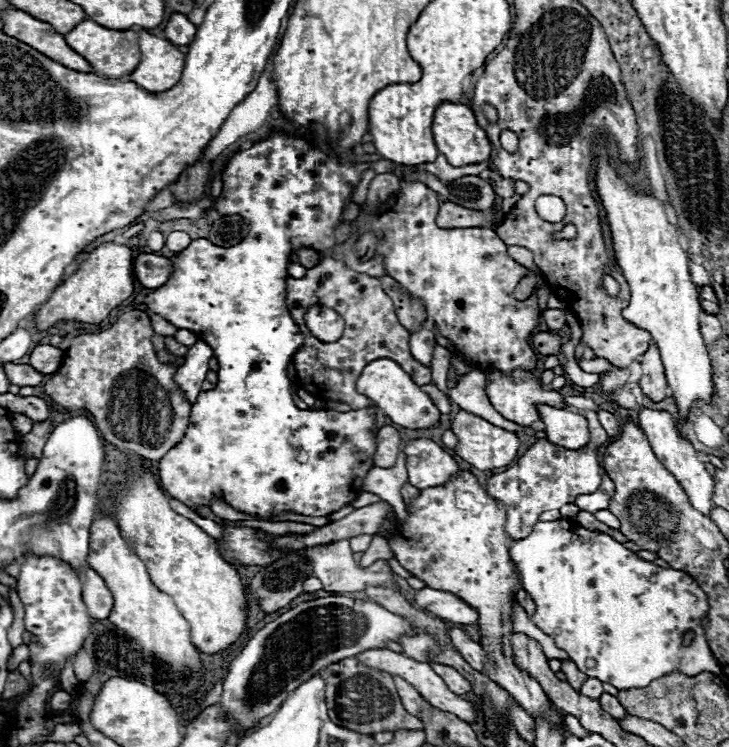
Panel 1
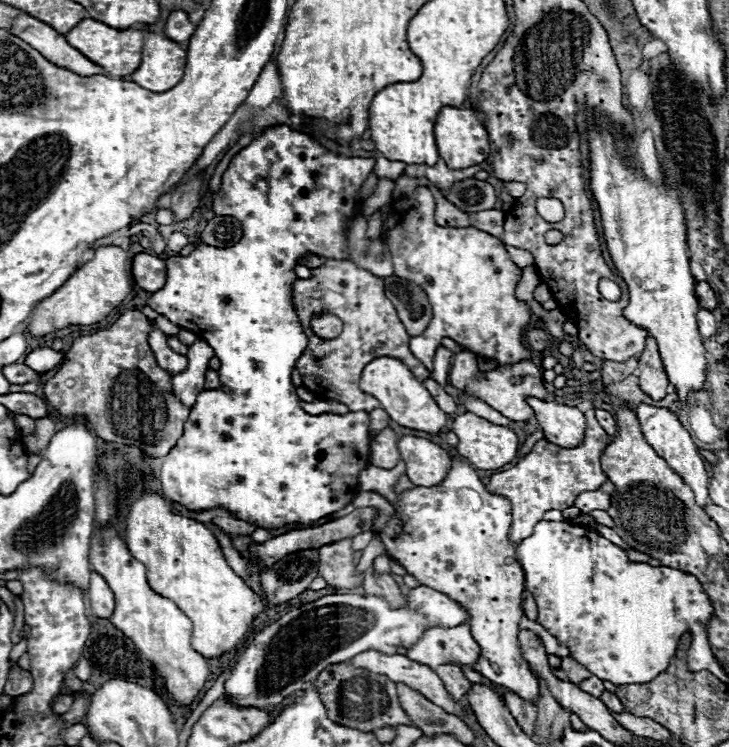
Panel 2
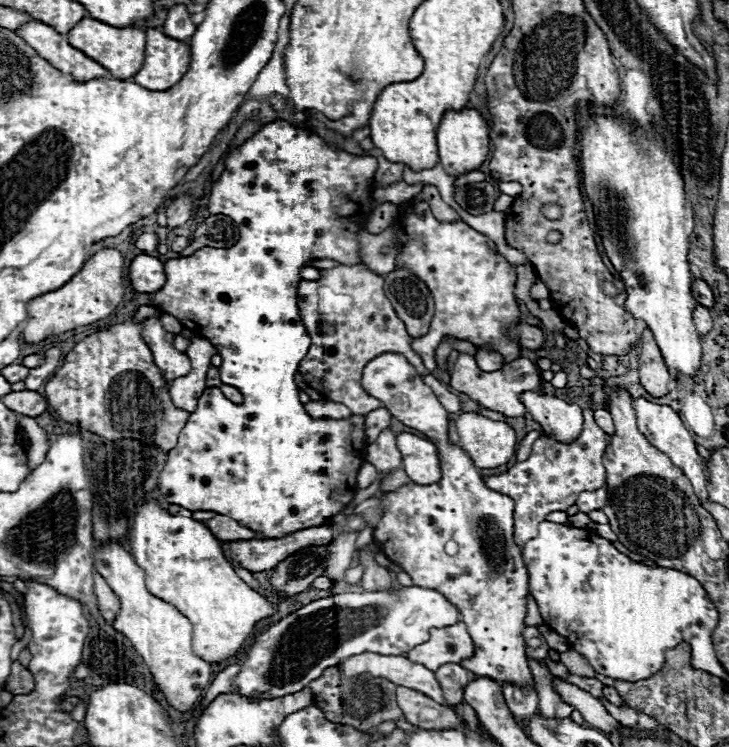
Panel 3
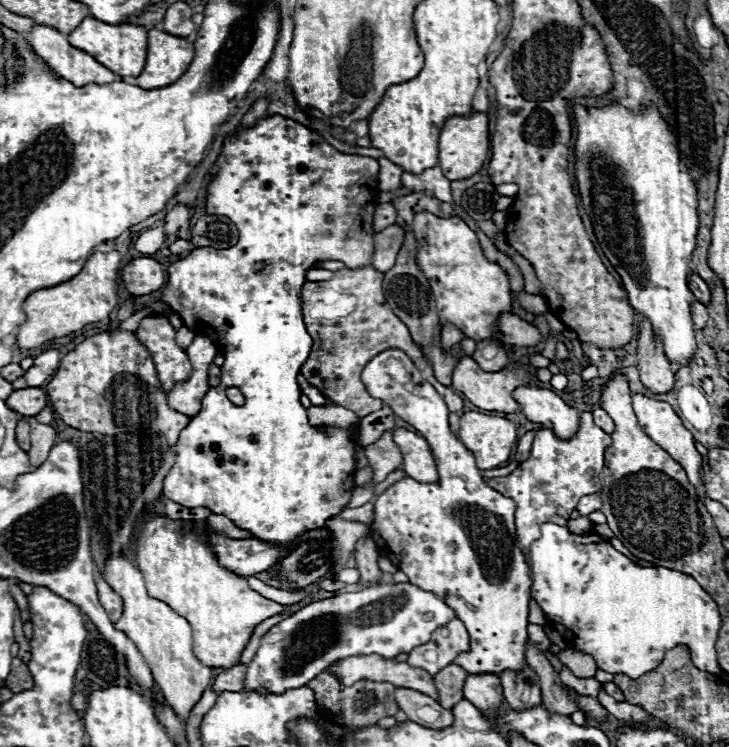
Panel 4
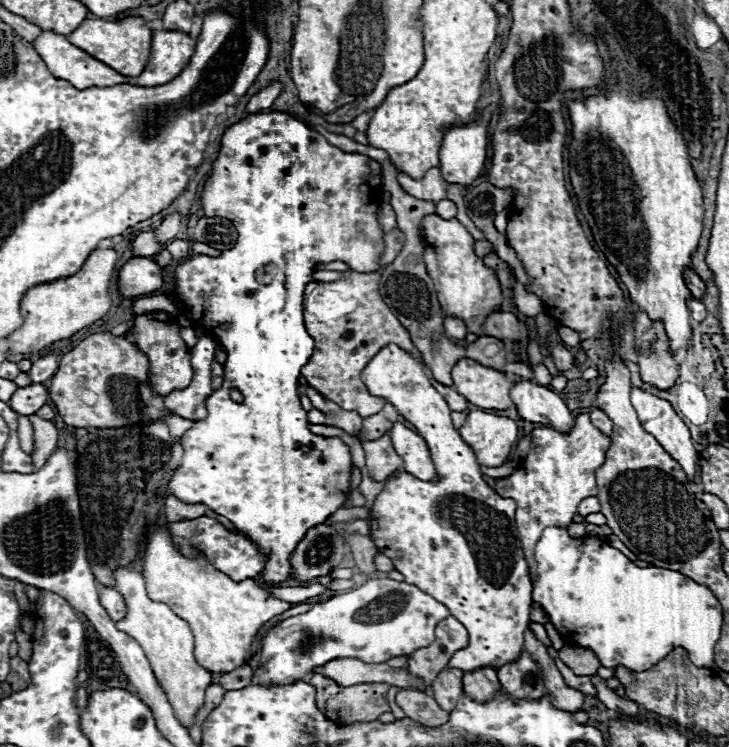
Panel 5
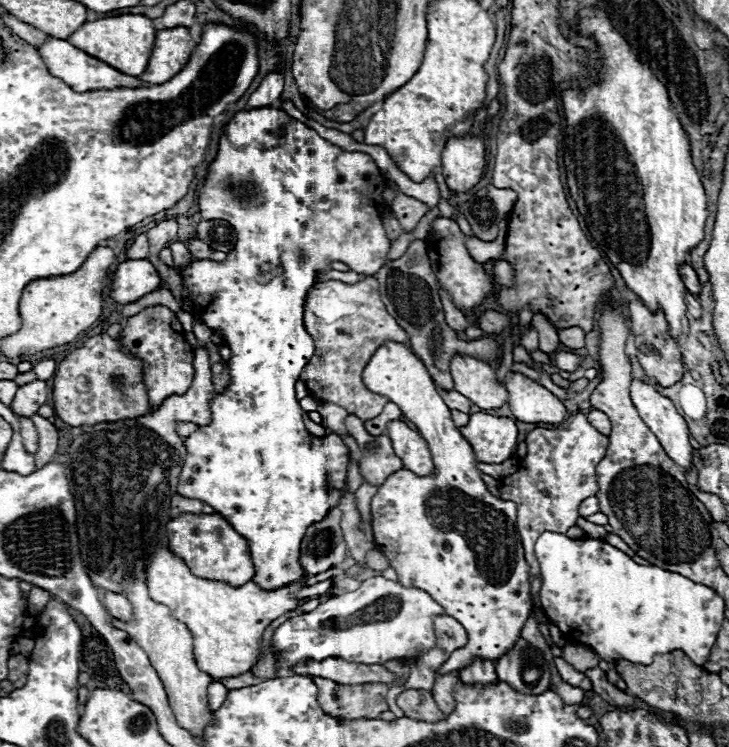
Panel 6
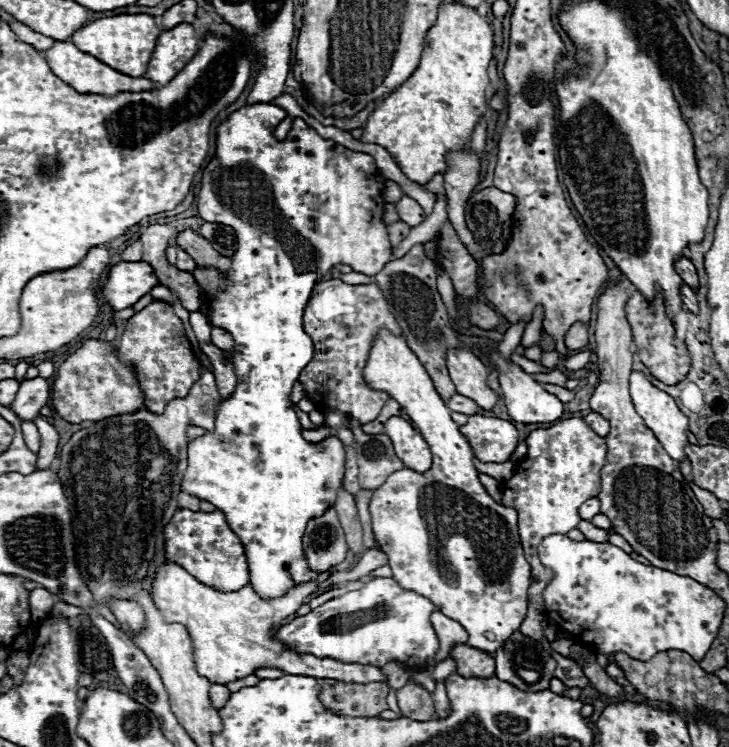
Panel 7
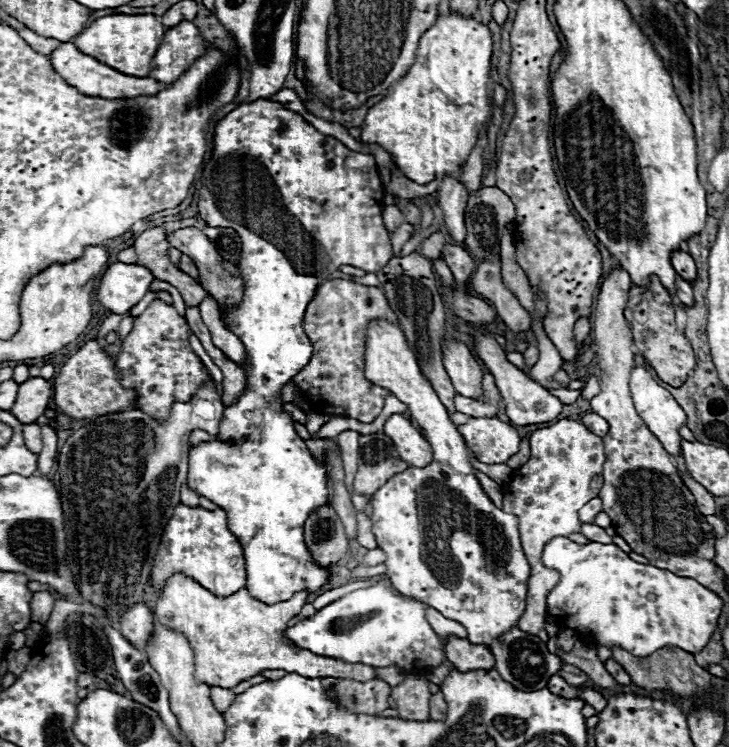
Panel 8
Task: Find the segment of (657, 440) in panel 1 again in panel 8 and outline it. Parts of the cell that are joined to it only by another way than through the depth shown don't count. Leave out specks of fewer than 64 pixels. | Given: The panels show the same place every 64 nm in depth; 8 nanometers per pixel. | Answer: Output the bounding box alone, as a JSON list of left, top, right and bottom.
[630,364,686,454]

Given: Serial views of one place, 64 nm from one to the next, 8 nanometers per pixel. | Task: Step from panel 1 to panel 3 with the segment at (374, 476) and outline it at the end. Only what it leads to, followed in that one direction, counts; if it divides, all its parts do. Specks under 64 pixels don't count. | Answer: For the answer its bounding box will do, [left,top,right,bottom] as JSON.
[356,462,380,488]

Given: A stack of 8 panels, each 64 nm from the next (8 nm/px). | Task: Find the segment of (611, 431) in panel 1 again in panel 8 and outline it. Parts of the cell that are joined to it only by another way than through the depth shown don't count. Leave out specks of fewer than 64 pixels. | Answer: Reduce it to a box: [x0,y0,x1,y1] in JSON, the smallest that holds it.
[582,412,608,436]

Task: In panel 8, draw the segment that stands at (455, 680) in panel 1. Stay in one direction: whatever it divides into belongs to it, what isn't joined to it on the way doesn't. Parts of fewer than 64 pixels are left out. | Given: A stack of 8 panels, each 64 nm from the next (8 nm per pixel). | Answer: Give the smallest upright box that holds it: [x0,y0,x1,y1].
[430,692,446,722]

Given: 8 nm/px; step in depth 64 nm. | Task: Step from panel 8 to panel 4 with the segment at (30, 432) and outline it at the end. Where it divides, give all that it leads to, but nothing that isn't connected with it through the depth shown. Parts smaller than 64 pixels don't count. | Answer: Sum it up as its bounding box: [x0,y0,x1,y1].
[16,418,30,450]

